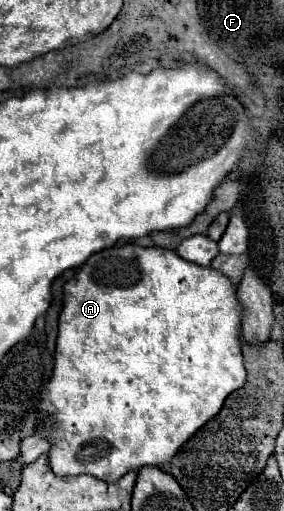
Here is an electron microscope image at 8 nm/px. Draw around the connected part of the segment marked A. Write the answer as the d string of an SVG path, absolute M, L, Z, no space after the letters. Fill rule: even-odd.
M124 244L124 246L104 248L92 254L80 266L76 276L64 284L64 308L60 312L60 328L58 328L58 340L56 340L56 352L54 352L54 370L52 370L52 376L46 384L46 392L38 406L40 422L36 422L36 434L52 440L52 448L48 452L48 464L52 472L58 478L90 474L104 482L116 482L130 470L138 470L142 466L160 466L172 460L172 456L182 448L182 444L200 426L204 426L212 416L216 416L216 412L220 412L226 396L238 390L246 382L246 370L244 370L242 350L240 350L240 340L238 340L240 320L242 320L242 306L236 298L236 286L232 286L232 282L228 282L224 276L220 276L220 272L212 268L204 268L188 260L182 260L174 250L166 250L158 246L142 248L136 244ZM42 410L48 414L44 418L46 432L42 432Z

